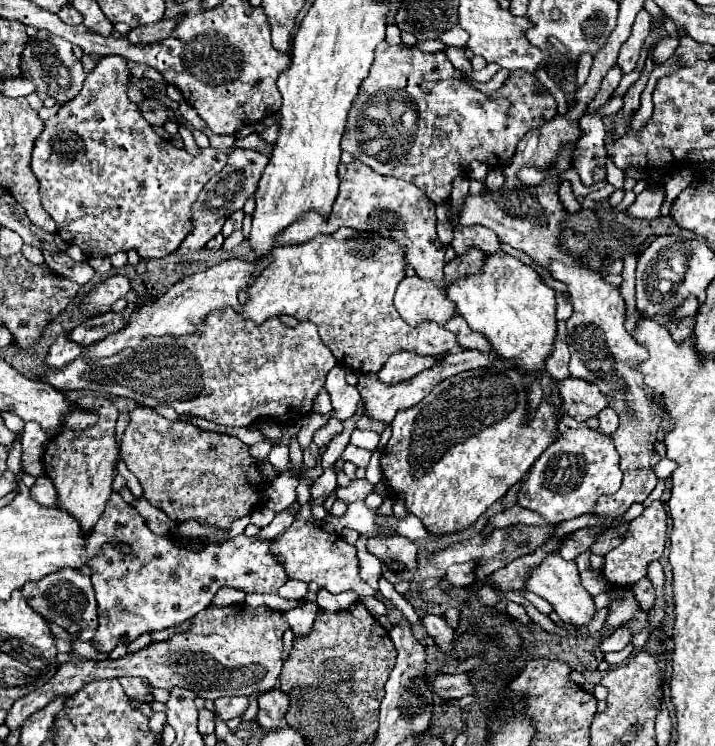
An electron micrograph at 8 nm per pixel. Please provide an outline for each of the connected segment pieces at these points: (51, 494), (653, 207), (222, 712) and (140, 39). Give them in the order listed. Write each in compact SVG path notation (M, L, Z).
M47 475L41 477L41 481L35 481L35 487L31 487L31 497L47 507L55 507L55 487Z
M659 185L639 193L635 203L627 209L627 213L639 219L653 219L659 215L663 203L665 203L665 185Z
M223 697L223 699L215 699L213 705L215 705L215 717L229 721L233 717L239 717L247 709L249 699L247 697Z
M163 17L159 23L149 23L147 27L135 27L127 33L131 43L159 43L171 35L177 27L177 17Z

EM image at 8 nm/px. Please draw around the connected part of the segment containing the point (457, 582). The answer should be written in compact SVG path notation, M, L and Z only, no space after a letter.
M461 563L461 565L451 565L445 573L445 581L449 581L455 587L465 587L473 583L475 573L473 573L475 563Z

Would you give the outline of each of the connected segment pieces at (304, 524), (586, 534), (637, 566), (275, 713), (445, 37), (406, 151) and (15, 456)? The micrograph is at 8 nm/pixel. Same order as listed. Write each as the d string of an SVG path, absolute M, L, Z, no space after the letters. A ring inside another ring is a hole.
M303 503L299 509L299 515L291 523L289 529L285 529L283 535L275 539L275 545L271 551L279 555L279 559L285 565L285 573L289 579L301 579L301 581L315 581L319 587L331 591L331 593L343 593L353 591L359 597L369 595L369 585L359 575L359 559L355 555L355 547L345 543L339 535L327 533L323 527L313 525L315 517L311 515L311 503Z
M593 527L593 529L579 529L579 531L571 533L569 541L559 547L559 555L561 555L563 559L571 559L571 561L573 561L579 553L589 551L589 545L593 543L595 535L599 535L601 531L603 531L603 529Z
M653 501L641 513L641 517L637 517L629 523L629 529L627 529L621 545L611 549L605 555L605 567L603 567L605 579L609 583L621 585L621 587L633 585L635 581L639 581L641 577L647 575L647 565L661 557L665 541L667 541L667 511L665 511L665 505L661 501Z
M271 689L267 693L259 695L259 711L257 711L257 719L259 725L263 729L275 729L281 725L283 715L289 707L289 699L285 693L281 693L279 689Z
M459 25L447 29L447 31L443 31L443 33L439 35L439 41L441 41L441 43L445 43L445 45L457 45L457 47L465 47L467 39L469 39L469 35L467 35Z
M381 43L375 51L369 77L363 81L349 111L341 149L349 151L355 159L363 161L377 173L415 183L433 203L443 203L451 195L455 177L469 175L471 161L481 161L489 167L507 165L515 155L521 137L555 115L555 99L529 71L511 71L509 79L497 91L483 95L479 89L469 85L463 71L451 65L445 51L423 53L417 49L401 49L399 45Z
M17 435L15 447L13 447L13 451L9 453L9 459L7 459L7 467L15 475L21 471L21 437L22 435Z

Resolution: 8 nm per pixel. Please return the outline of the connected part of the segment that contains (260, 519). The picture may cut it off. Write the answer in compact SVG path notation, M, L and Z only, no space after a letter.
M265 506L256 508L251 514L250 523L264 528L267 525L269 525L269 523L271 523L275 515L276 514L273 513L273 511L271 511L269 508Z

